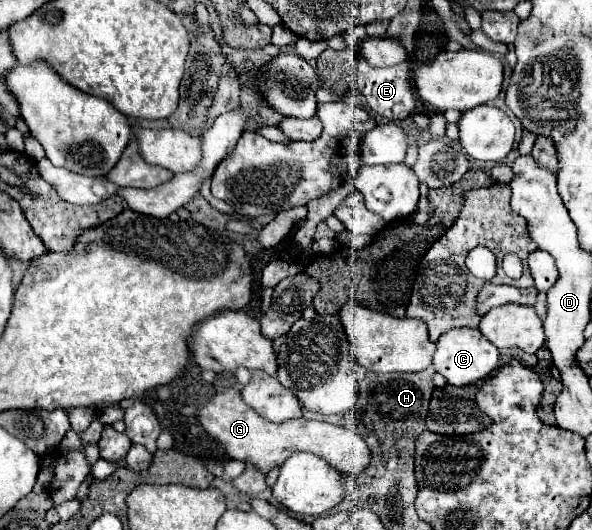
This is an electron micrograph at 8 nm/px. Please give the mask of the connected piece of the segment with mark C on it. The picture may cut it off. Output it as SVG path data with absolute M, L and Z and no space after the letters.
M462 327L462 329L452 329L442 339L436 343L436 353L434 353L434 369L446 377L450 385L468 385L476 383L480 379L486 379L496 367L498 367L498 349L478 331L472 327Z

